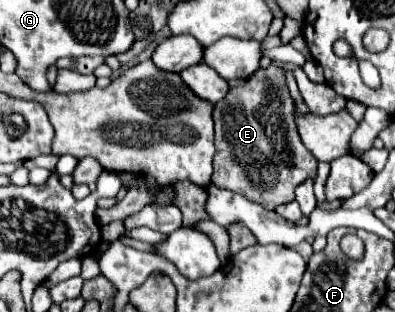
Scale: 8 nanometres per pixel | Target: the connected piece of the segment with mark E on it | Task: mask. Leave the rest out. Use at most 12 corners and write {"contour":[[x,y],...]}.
{"contour":[[281,67],[215,105],[213,185],[275,209],[317,177]]}

